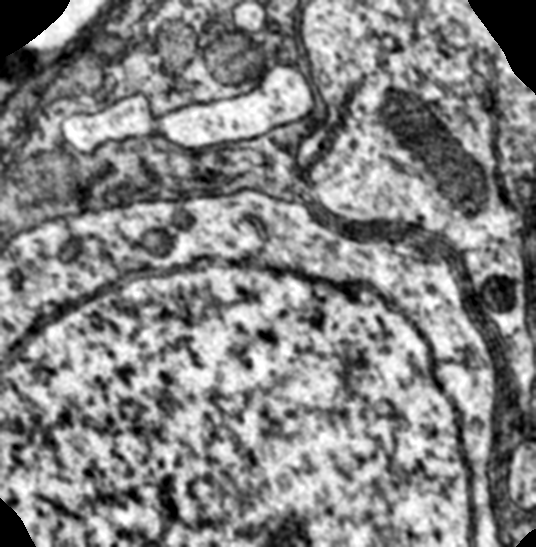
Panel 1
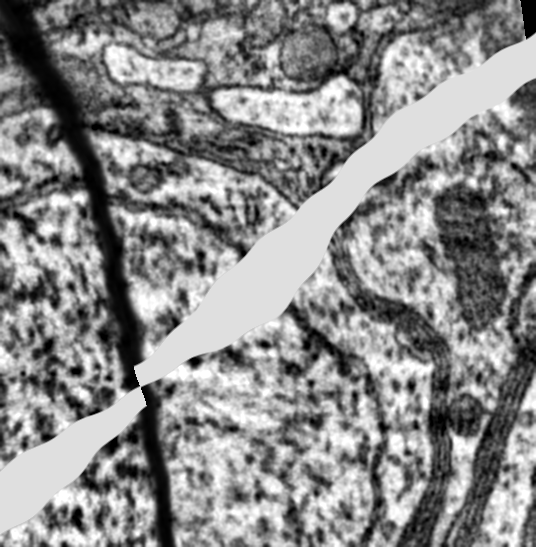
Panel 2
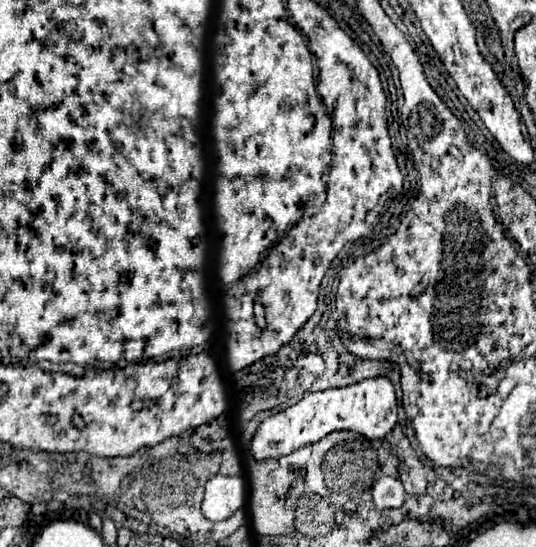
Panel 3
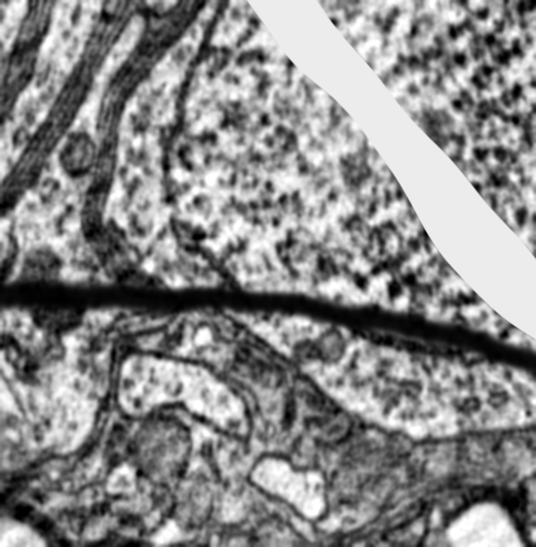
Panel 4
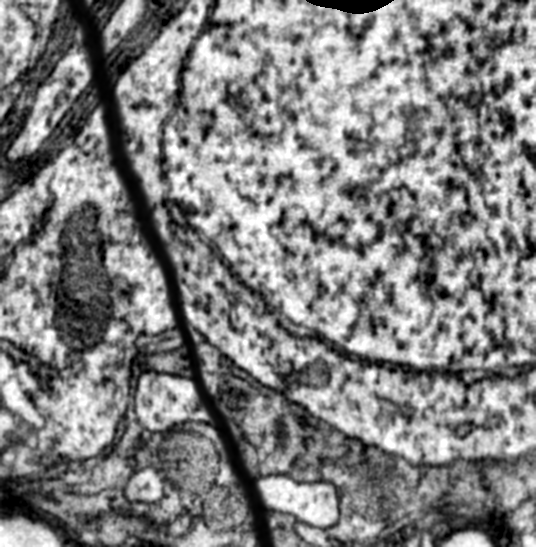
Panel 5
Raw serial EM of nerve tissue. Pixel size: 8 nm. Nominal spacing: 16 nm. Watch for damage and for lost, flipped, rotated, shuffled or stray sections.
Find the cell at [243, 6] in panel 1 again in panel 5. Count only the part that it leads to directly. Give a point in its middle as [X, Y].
[146, 485]

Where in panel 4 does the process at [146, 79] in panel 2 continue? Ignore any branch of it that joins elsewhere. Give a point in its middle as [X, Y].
[307, 492]

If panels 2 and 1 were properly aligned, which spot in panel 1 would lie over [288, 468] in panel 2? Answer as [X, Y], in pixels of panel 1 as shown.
[366, 421]

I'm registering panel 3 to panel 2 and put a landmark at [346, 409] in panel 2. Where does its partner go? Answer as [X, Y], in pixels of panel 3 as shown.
[295, 160]

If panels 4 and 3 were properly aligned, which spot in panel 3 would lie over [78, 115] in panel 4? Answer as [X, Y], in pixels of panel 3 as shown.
[426, 88]

